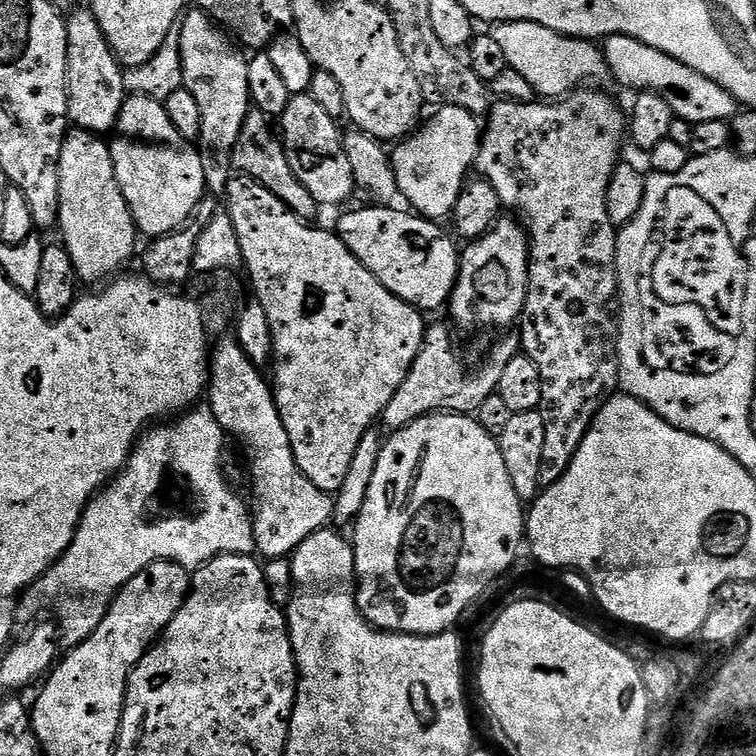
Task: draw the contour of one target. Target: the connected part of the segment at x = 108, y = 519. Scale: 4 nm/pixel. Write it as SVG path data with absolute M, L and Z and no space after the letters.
M196 406L171 422L149 427L136 441L124 468L89 500L72 544L60 559L22 596L22 608L36 616L45 608L68 646L88 640L106 618L113 598L130 578L159 560L169 560L189 570L201 568L215 556L250 556L256 552L252 537L249 505L228 485L224 477L224 440L226 433L204 406Z

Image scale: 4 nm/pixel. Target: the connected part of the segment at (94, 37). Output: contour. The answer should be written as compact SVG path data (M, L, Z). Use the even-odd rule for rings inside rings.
M77 7L67 17L66 23L68 26L66 46L68 47L69 121L75 127L87 132L111 133L115 129L126 99L124 91L125 69L112 52L110 42L106 42L106 34L102 34L102 26L98 26L91 8Z

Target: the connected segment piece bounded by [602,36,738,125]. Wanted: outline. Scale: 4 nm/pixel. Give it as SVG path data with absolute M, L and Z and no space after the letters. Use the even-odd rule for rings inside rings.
M609 36L603 41L602 51L607 71L624 88L658 92L666 102L670 102L670 110L676 117L691 124L698 122L731 121L738 111L735 98L718 82L707 80L698 70L690 70L686 62L678 62L678 58L670 58L662 50L654 50L654 46L646 46L633 36Z

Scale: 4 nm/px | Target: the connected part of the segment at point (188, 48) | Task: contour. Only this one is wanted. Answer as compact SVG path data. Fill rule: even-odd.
M189 9L179 25L184 87L197 99L198 110L202 115L202 128L196 145L202 158L205 189L209 195L222 198L227 195L228 184L234 172L233 148L237 145L242 124L252 106L249 98L249 59L217 22L200 9Z

